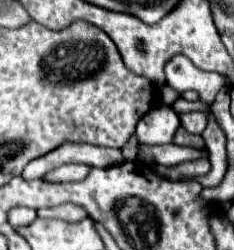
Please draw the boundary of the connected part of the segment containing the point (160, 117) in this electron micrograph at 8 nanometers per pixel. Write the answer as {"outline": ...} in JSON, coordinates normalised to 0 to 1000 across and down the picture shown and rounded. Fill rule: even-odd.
{"outline":[[[679,420],[620,456],[581,504],[590,576],[701,580],[735,568],[769,504],[761,460],[731,428]],[[739,476],[739,484],[731,484]]]}

